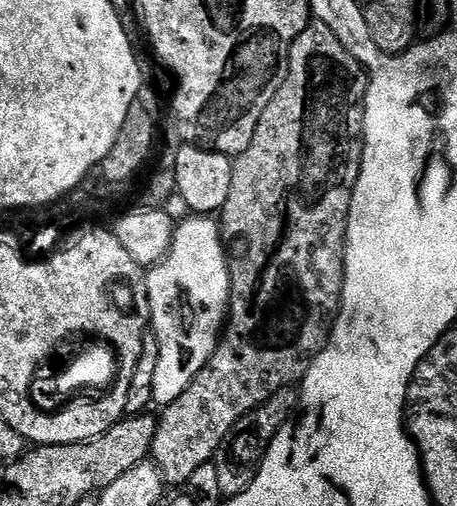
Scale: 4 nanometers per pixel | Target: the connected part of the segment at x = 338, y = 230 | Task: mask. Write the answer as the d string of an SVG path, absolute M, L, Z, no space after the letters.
M311 20L296 36L290 49L290 59L286 62L282 88L276 92L272 104L264 108L264 116L260 116L260 124L256 124L256 132L252 136L252 144L243 154L233 159L232 188L228 188L228 200L224 200L220 211L220 225L223 239L228 240L228 257L230 259L230 309L226 315L226 324L218 347L210 363L192 380L188 388L179 398L161 411L158 418L158 431L152 451L153 461L167 483L178 488L185 487L187 480L204 464L214 462L222 442L228 433L246 414L252 413L257 406L262 406L274 394L282 390L297 387L305 378L308 368L318 358L318 353L325 348L334 329L334 320L338 317L342 305L342 282L346 278L346 225L350 222L350 205L358 177L362 171L362 116L366 113L366 87L368 75L352 55L332 36L332 28L328 24Z

